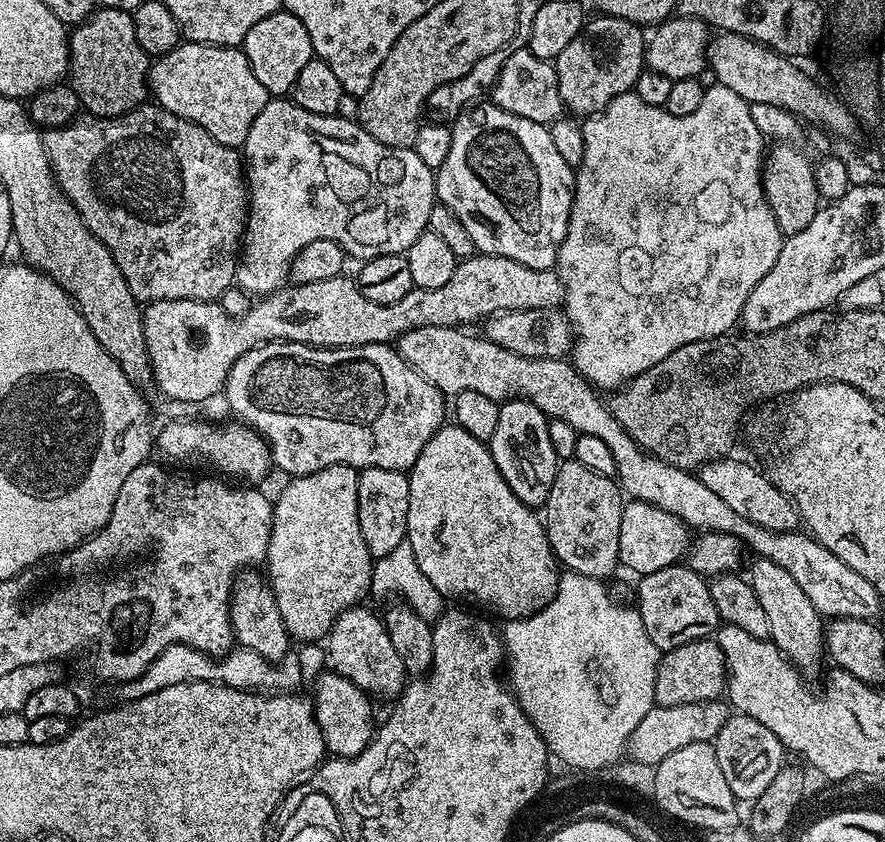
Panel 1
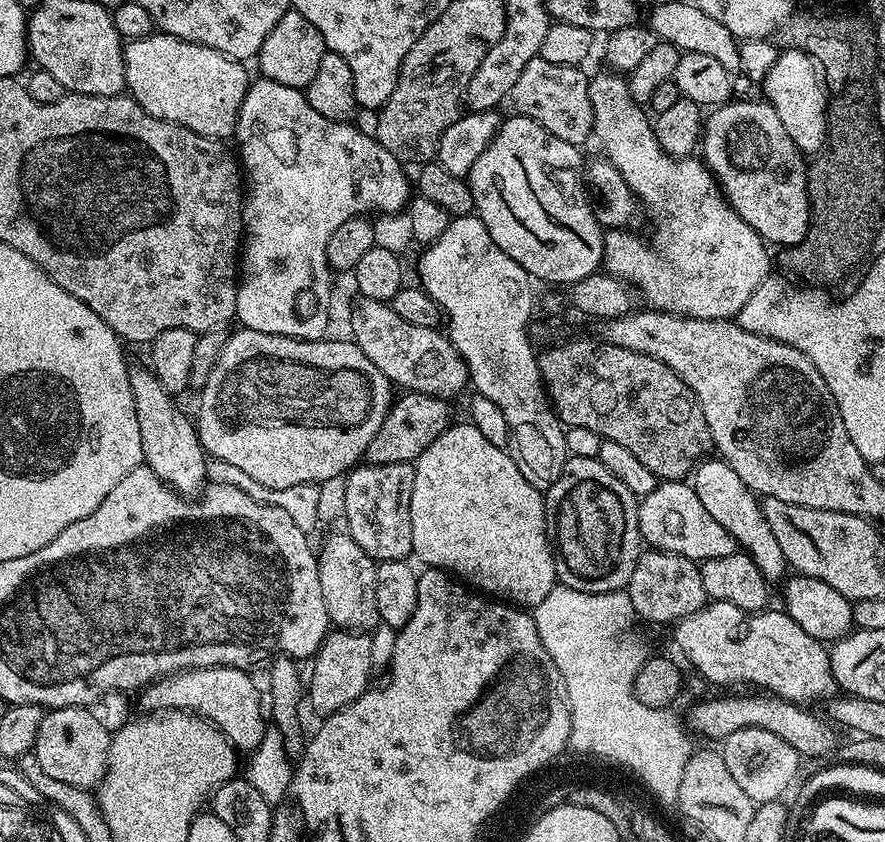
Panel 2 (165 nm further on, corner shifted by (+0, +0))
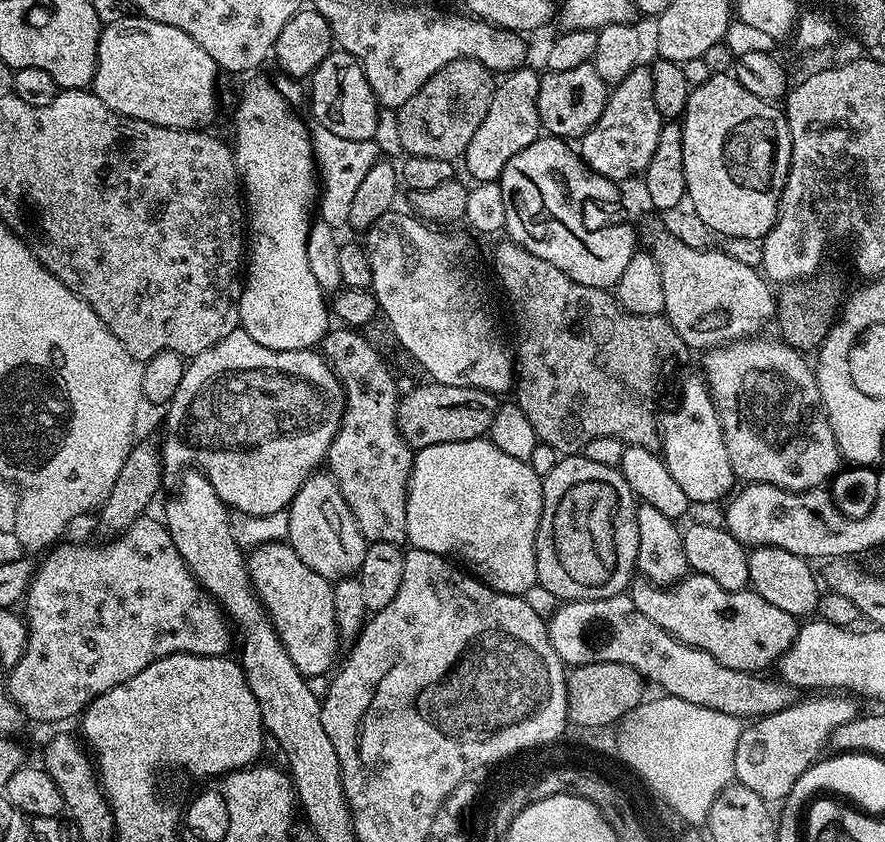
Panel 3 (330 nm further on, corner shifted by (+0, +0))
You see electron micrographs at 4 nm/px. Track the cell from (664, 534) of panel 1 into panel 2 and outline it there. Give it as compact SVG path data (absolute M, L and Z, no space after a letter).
M665 480L642 497L638 504L640 539L649 549L658 552L673 552L697 562L710 558L723 558L738 551L733 536L718 526L718 521L702 506L691 483L684 480Z

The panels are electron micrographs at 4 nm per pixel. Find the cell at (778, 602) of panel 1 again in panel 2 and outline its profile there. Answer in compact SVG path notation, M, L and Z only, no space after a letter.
M705 458L696 465L690 483L698 494L698 499L702 501L702 506L706 506L708 513L718 521L718 526L724 527L735 538L737 545L747 552L750 558L754 558L764 577L769 582L783 581L786 565L782 546L778 546L774 533L770 530L770 522L766 522L761 501L756 493L750 491L746 482L738 478L738 474L734 474L731 466L719 458Z

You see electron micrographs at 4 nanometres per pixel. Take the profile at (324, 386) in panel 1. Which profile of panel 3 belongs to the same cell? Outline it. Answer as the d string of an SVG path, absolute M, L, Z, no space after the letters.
M237 330L226 334L226 338L222 338L222 342L218 342L214 346L210 346L210 350L191 357L187 361L182 374L182 383L178 385L178 390L172 401L167 404L166 412L168 412L168 417L164 420L164 442L162 441L163 475L168 478L170 476L176 478L185 470L199 470L204 473L210 486L214 486L218 498L222 498L222 502L227 504L229 509L245 512L248 515L264 516L285 511L302 485L319 469L316 467L319 464L321 467L325 463L330 450L330 442L338 434L340 423L344 417L344 385L340 383L340 379L319 351L306 348L282 350L281 352L270 350L266 346L254 342L254 338L250 338L250 334Z

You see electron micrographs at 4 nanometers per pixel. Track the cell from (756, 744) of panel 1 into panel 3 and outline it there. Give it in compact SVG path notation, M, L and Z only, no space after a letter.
M812 694L809 700L797 699L795 704L790 705L786 710L778 710L778 714L761 716L753 719L752 724L741 731L738 738L738 746L734 750L735 779L742 786L754 790L762 799L769 802L783 802L794 790L794 782L802 778L802 774L811 765L816 763L820 752L829 743L830 737L842 722L850 722L858 714L858 708L851 695L848 694Z

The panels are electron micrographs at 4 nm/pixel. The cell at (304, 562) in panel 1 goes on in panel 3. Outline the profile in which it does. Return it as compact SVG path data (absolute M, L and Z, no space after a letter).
M436 381L422 384L397 401L400 435L414 450L442 442L481 439L490 430L498 407L498 396L480 388L446 386Z

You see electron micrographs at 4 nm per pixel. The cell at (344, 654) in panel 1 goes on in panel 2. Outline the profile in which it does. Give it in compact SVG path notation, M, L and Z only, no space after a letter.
M347 530L332 532L318 548L320 581L322 582L322 598L326 602L328 619L337 629L349 632L371 633L375 624L381 623L378 614L378 590L376 589L377 561L371 560L354 542Z

